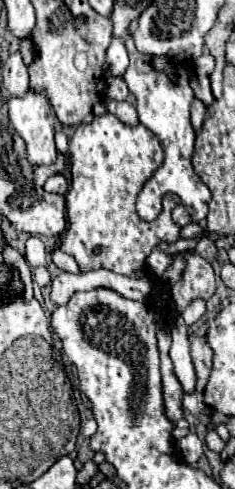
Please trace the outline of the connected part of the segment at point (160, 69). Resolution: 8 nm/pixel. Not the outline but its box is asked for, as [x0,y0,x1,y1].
[123,36,211,222]

